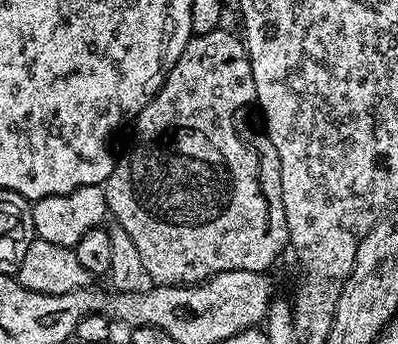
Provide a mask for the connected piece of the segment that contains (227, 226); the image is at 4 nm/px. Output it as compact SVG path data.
M215 28L209 34L192 35L185 46L181 58L173 67L168 68L159 93L152 98L134 117L135 133L131 136L131 145L124 156L120 155L115 162L115 168L109 174L107 183L102 185L107 199L108 213L115 216L114 223L133 238L137 246L137 254L141 254L141 266L149 270L152 285L160 284L201 284L216 276L218 272L229 270L249 270L250 272L268 271L267 267L282 254L282 248L288 247L287 219L285 206L281 202L281 166L277 158L277 150L273 142L262 131L254 128L257 120L257 86L253 86L253 66L247 53L246 43L235 32L227 32L224 28Z

